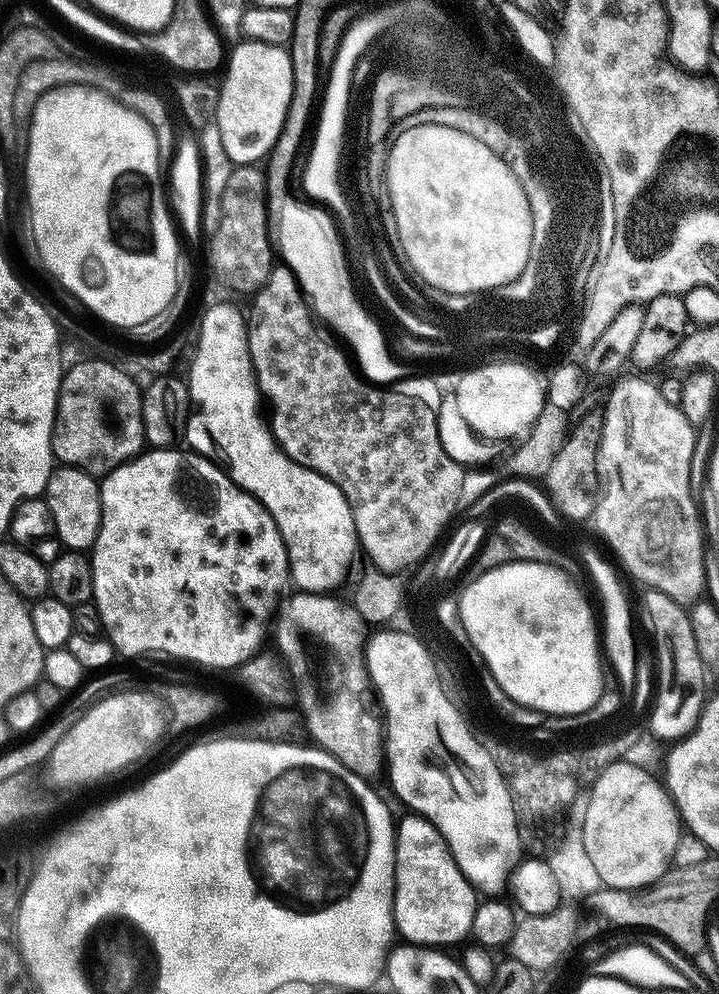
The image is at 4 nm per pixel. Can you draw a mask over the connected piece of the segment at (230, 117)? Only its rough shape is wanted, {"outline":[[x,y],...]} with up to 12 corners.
{"outline":[[287,47],[226,56],[214,122],[233,165],[263,161],[292,97]]}

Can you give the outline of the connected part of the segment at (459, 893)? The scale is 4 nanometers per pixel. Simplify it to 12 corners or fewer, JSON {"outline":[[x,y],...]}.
{"outline":[[423,816],[395,825],[392,917],[412,946],[468,940],[477,889]]}

